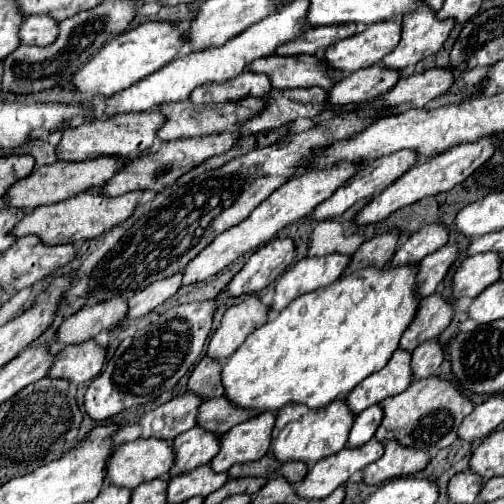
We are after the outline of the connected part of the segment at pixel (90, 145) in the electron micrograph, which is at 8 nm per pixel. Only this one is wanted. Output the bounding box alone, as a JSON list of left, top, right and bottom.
[57,109,165,161]

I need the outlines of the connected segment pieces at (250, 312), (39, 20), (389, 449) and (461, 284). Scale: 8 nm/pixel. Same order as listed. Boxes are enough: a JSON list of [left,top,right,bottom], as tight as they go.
[[207,297,269,361],[19,15,57,45],[363,441,429,485],[451,253,499,297]]

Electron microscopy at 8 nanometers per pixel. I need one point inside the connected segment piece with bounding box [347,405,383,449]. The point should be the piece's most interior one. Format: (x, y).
(366, 423)

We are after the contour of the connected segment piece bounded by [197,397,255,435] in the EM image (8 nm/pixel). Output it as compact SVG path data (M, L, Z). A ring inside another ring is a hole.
M217 397L211 401L205 401L203 405L199 405L199 413L197 413L197 425L203 427L205 431L211 431L215 435L223 435L227 433L233 425L247 421L249 417L253 417L253 411L245 411L245 409L237 409L233 407L225 397Z

